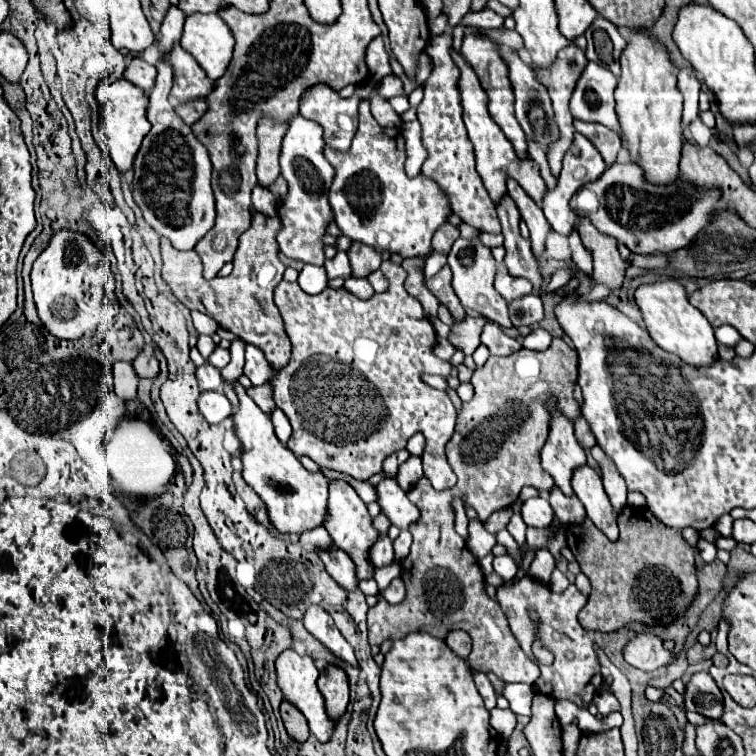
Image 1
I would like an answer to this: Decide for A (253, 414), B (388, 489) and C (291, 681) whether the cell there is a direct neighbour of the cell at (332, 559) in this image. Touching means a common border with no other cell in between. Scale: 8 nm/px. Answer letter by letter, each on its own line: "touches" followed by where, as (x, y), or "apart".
A: apart
B: apart
C: apart

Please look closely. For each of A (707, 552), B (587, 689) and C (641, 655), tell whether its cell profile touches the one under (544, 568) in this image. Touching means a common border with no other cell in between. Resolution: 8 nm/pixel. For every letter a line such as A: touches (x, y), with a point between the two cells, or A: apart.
A: apart
B: touches (536, 579)
C: apart

